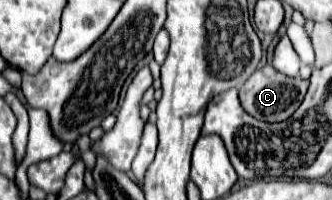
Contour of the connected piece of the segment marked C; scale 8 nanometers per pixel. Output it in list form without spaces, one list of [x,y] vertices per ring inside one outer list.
[[[265,64],[239,88],[239,102],[241,102],[243,110],[257,120],[283,122],[299,108],[299,104],[303,102],[303,96],[307,92],[307,86],[309,86],[307,80],[303,80],[299,76],[297,78],[281,76],[279,72],[275,72],[275,68],[271,68],[271,64]]]

